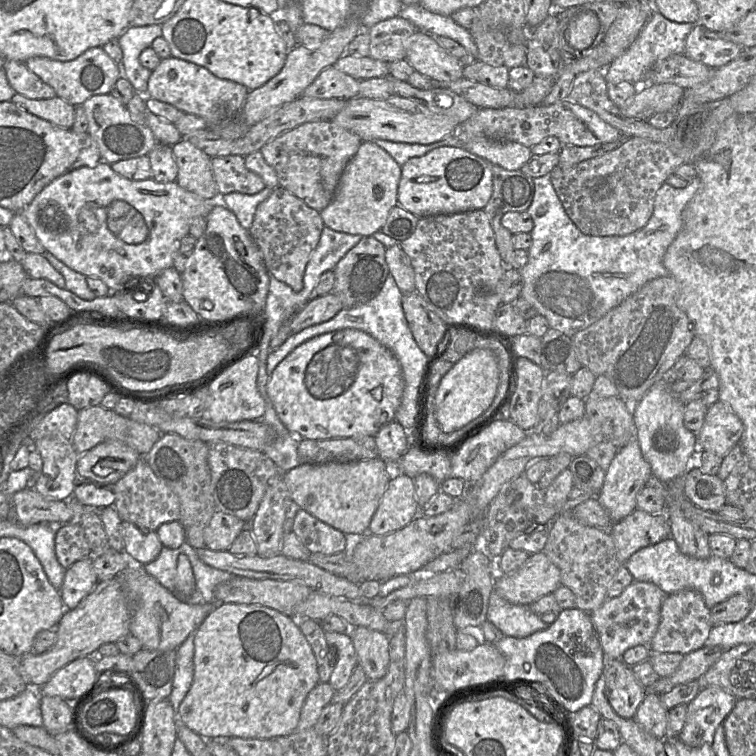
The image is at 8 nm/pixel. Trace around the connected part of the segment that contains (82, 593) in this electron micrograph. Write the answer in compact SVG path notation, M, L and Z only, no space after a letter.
M93 557L76 561L65 572L60 595L65 609L76 608L92 592L99 580L93 568Z

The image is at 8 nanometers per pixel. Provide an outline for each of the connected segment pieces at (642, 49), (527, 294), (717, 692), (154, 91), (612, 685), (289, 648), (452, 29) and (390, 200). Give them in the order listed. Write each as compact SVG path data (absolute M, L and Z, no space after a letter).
M653 10L638 37L619 57L615 58L603 71L607 83L630 82L637 86L646 85L647 75L652 66L659 60L673 54L684 54L685 41L691 32L693 23L677 23L664 17L660 12Z
M549 175L534 178L533 184L533 199L527 209L533 220L533 229L530 232L532 245L527 250L527 264L519 270L523 279L520 297L528 301L536 309L537 314L547 319L550 328L572 337L597 322L649 280L669 275L663 264L663 258L682 229L683 211L697 192L700 180L697 176L684 188L674 188L664 182L655 195L653 212L646 225L624 236L585 235L566 214Z
M721 687L703 688L688 703L686 722L681 732L677 734L678 738L691 747L712 744L717 727L733 710L737 700L734 695Z
M170 55L160 59L160 63L151 71L145 96L171 104L183 113L199 116L206 122L207 129L222 138L235 140L242 137L250 127L242 114L248 92L249 90L241 84L218 78L203 66Z
M607 659L603 676L607 697L614 711L632 719L646 696L646 688L637 680L630 666L622 659Z
M218 603L194 633L193 683L178 708L178 721L206 740L274 739L291 734L298 725L300 712L310 691L320 682L312 648L298 627L298 621L275 609L257 604Z
M405 5L398 16L410 21L418 30L432 36L442 36L455 40L477 60L478 49L469 31L457 24L451 16L428 11L420 5Z
M363 141L344 168L333 200L320 212L324 226L363 237L380 231L392 208L398 205L400 178L401 166L392 156L373 141Z

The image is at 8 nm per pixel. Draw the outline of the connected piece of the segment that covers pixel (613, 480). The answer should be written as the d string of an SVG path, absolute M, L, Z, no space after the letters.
M633 439L625 446L619 448L616 456L610 463L604 483L597 495L597 500L607 511L613 523L620 521L636 508L636 496L641 489L653 479L650 464L643 457L640 444L637 439Z

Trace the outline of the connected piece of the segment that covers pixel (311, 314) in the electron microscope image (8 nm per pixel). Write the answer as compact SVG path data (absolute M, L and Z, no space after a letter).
M333 293L312 297L290 319L291 334L316 324L326 322L343 309L340 299Z

